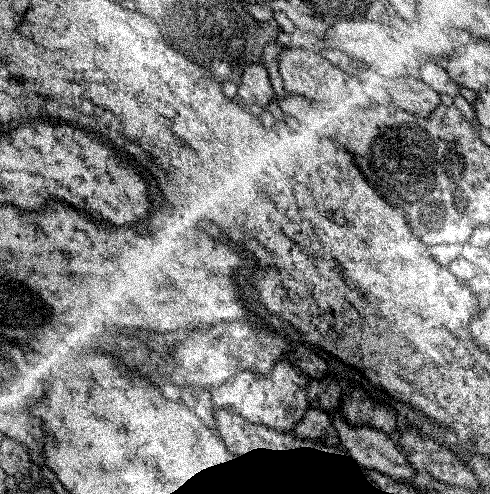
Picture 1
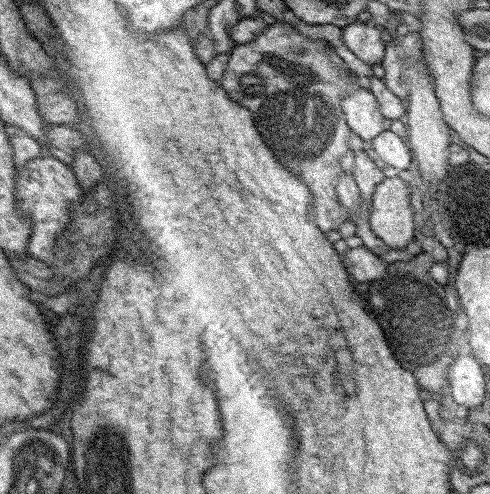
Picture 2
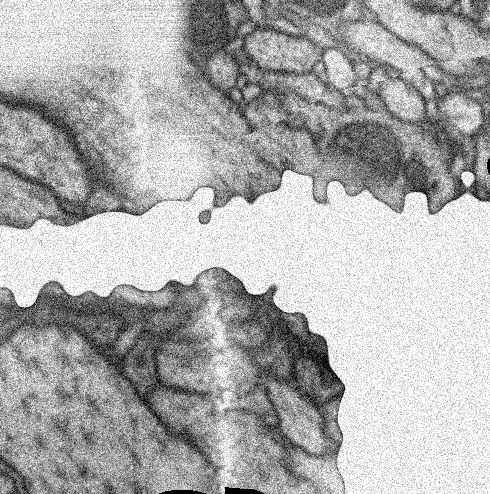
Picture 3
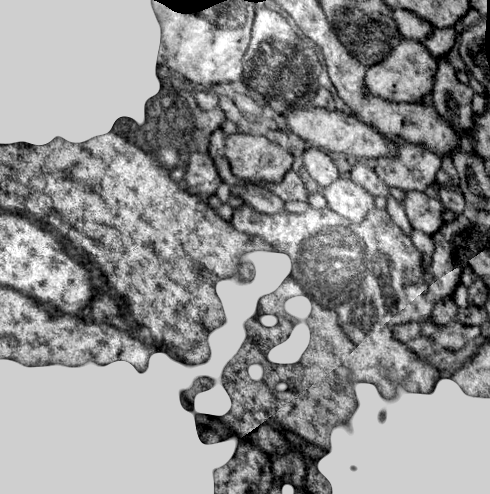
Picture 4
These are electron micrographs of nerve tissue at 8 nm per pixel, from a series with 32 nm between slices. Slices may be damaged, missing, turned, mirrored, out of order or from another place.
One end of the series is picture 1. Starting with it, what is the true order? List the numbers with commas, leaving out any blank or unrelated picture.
1, 4, 2, 3

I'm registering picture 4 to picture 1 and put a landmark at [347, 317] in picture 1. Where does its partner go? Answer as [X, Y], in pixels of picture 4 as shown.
[310, 396]

